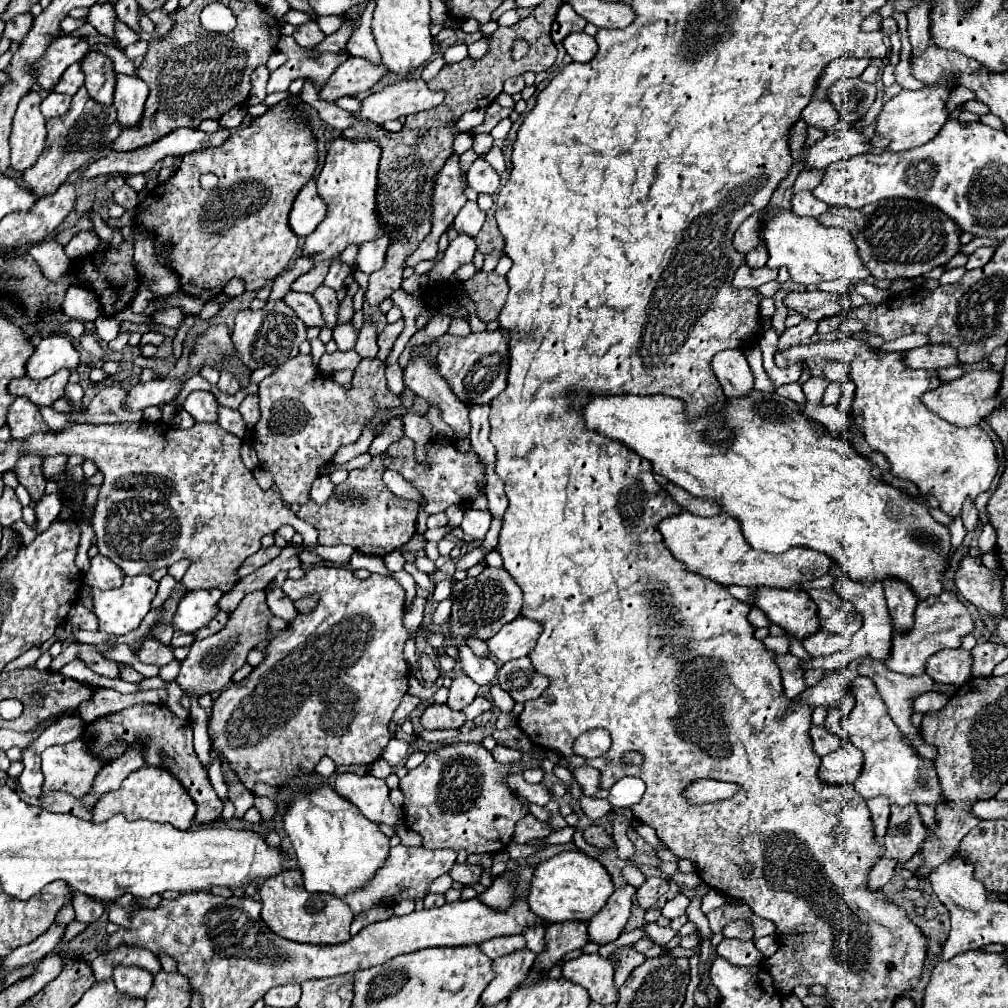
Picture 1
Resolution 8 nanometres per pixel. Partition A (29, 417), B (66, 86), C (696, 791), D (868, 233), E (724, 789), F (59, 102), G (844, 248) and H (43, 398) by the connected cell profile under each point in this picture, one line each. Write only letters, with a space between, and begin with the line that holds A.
A
B
C E
D
F
G
H

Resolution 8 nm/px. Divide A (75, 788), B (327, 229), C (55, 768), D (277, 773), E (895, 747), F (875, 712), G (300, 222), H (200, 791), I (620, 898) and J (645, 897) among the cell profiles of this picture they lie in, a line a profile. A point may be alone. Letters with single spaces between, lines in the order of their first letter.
A C
B
D
E F
G
H
I
J

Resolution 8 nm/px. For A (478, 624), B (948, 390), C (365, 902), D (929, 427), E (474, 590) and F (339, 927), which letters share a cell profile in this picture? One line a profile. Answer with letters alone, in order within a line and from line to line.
A E
B
C
D
F

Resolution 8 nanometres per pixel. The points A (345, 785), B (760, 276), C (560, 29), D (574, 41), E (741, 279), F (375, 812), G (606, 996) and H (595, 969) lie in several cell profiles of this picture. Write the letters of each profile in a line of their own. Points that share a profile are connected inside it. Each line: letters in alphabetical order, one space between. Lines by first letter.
A F
B E
C
D
G H

